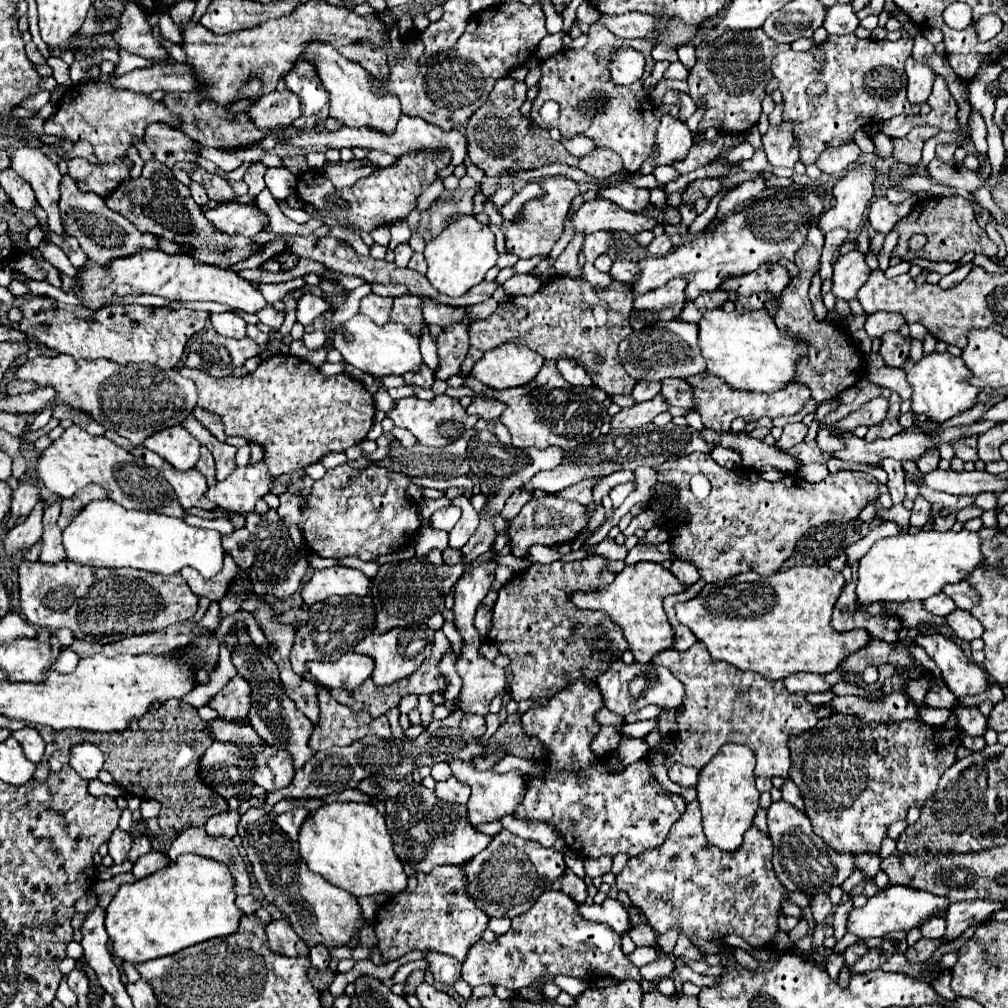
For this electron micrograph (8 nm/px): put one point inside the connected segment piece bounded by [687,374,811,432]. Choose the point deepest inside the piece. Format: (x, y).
(718, 404)

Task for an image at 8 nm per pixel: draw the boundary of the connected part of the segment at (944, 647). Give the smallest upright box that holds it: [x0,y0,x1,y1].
[915,632,989,698]

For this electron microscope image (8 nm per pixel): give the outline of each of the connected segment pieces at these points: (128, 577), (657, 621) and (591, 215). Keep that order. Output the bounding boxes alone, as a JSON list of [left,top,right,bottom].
[[19,560,197,642],[571,562,687,664],[573,200,663,234]]

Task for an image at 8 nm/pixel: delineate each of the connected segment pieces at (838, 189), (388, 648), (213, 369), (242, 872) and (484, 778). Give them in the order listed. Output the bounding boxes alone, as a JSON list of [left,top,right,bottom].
[[819,164,875,232],[355,626,433,686],[185,328,263,378],[167,826,251,894],[451,760,527,824]]

